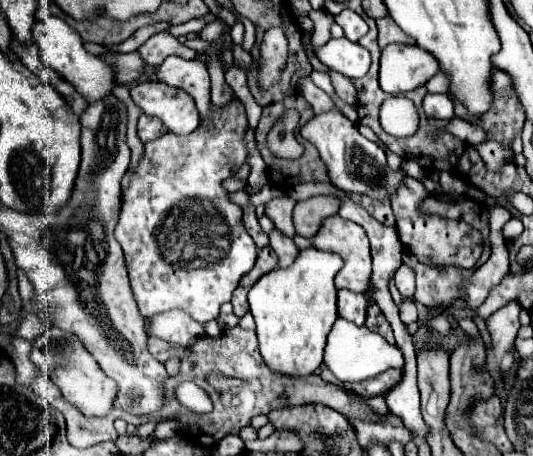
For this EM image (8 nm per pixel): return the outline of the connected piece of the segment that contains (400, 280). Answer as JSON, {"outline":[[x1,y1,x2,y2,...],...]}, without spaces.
{"outline":[[403,264,395,273,394,280,397,289,404,298,412,298,415,292,415,274]]}

